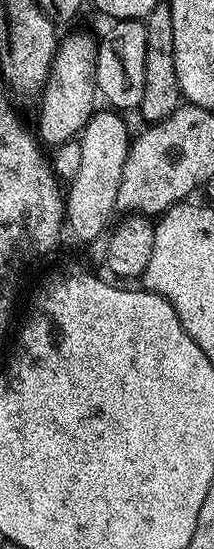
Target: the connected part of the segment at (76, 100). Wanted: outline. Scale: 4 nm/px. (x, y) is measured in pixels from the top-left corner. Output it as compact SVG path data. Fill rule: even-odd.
M71 35L60 42L55 51L55 60L51 72L41 92L43 104L39 107L39 131L37 139L44 148L59 147L62 143L74 140L91 119L97 104L95 86L95 52L94 40L87 35Z

